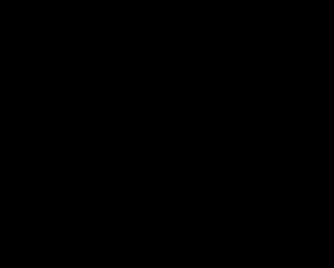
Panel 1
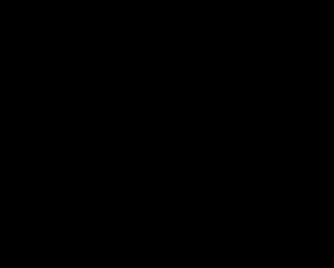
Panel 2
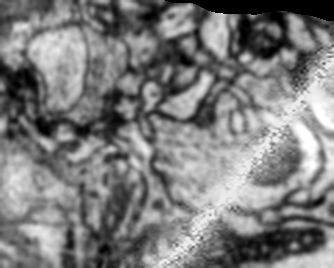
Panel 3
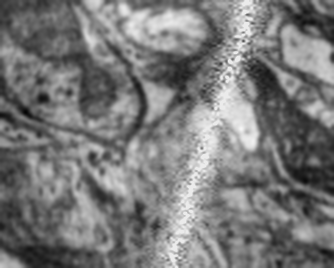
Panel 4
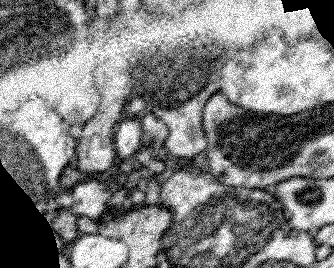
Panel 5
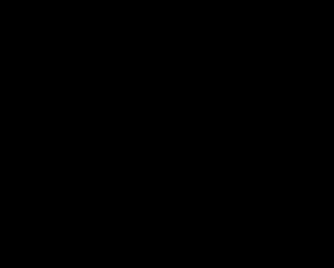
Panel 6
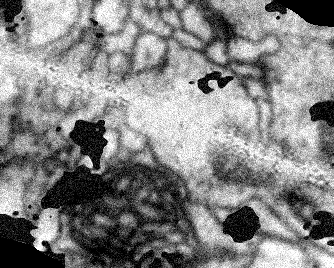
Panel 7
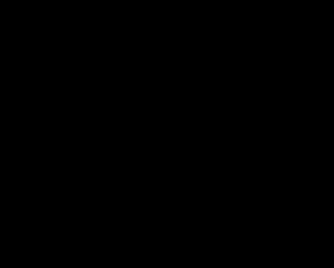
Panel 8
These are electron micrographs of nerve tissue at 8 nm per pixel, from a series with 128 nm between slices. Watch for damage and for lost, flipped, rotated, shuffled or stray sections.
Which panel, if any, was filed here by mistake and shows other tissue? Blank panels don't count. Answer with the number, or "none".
5

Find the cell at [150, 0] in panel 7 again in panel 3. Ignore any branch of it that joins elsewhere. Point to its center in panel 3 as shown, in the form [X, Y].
[179, 22]

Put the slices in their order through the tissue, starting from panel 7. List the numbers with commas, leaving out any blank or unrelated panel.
7, 3, 4

